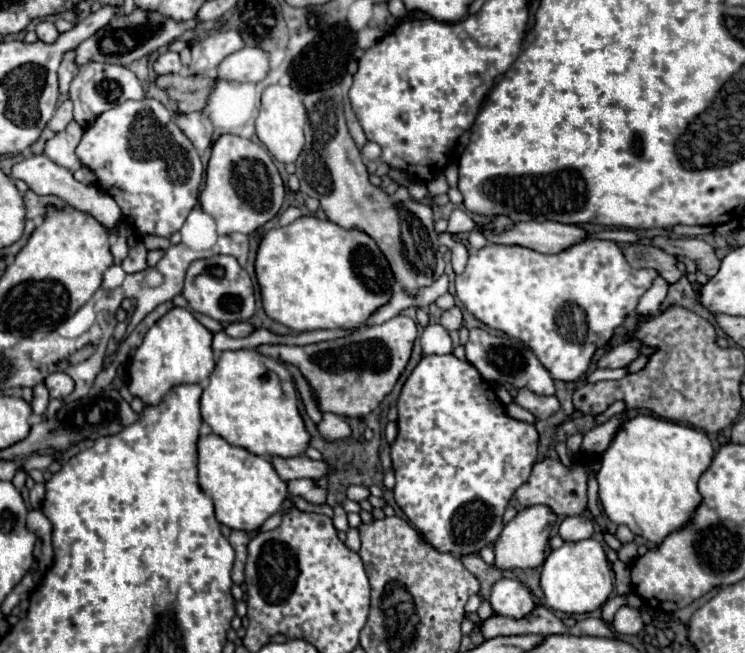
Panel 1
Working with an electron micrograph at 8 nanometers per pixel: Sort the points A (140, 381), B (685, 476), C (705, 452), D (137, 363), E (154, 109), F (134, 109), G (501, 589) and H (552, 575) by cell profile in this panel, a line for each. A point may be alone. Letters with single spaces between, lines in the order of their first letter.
A D
B C
E F
G
H

